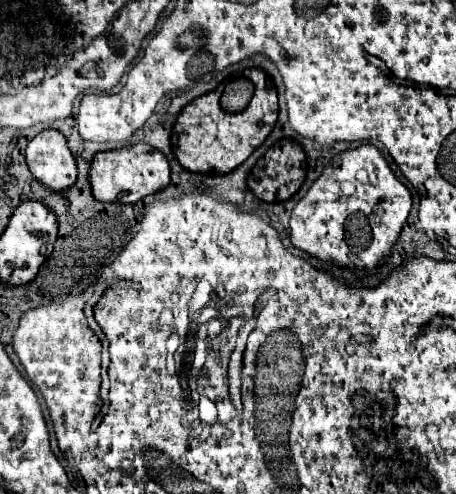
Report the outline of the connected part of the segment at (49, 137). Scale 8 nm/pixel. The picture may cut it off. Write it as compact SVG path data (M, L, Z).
M44 129L28 143L26 163L32 175L54 191L72 187L78 175L66 137L56 129Z

